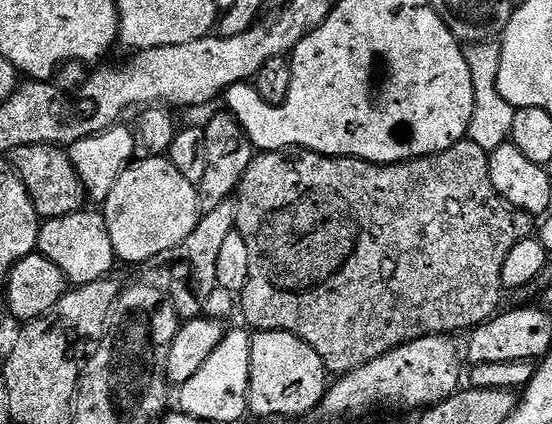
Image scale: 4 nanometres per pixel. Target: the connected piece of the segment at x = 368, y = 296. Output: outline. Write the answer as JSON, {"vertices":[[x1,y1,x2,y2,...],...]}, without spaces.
{"vertices":[[467,138,455,142,455,146,442,152,420,156,414,160,404,160,398,164,372,164,366,160,356,160,353,156,324,156,318,152,308,152,305,148,263,152,254,155,252,162,247,166,247,174,243,174,236,191,235,203,235,230,243,234,243,242,247,242,251,261,247,273,247,286,243,286,239,293,239,312,245,315,244,323,250,329,259,332,279,330,303,338,303,342,307,342,307,346,311,346,311,350,319,354,326,369,333,374,355,370,407,342,415,342,424,336,444,336,458,334,457,332,461,331,464,333,493,319,502,307,500,304,503,295,503,261,507,254,511,254,515,242,530,239,535,232,534,217,511,206,511,202,507,202,495,190,495,186,491,186,489,153,483,150,483,146,475,146,475,142]]}

